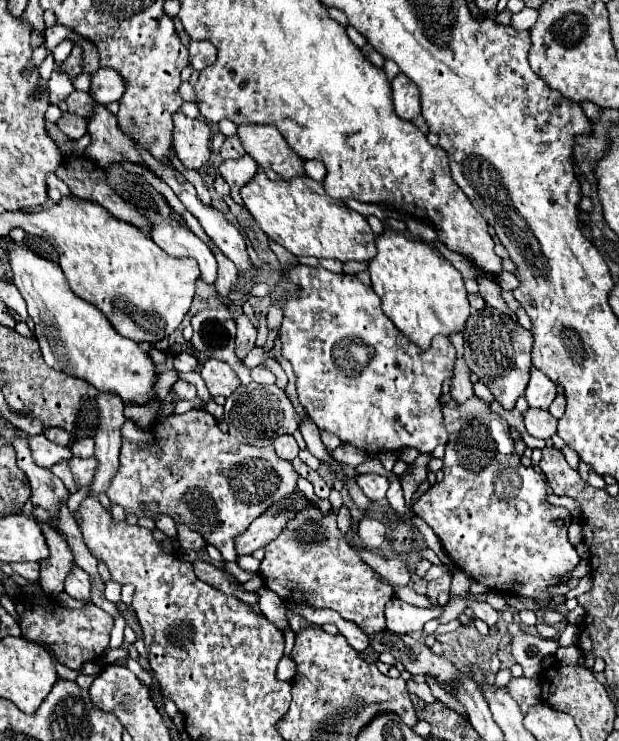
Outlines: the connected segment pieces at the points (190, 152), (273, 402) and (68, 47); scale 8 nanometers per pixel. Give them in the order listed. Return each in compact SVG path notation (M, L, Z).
M182 112L172 116L172 146L186 168L202 168L210 160L210 126L202 120L192 120Z
M250 382L248 386L240 386L234 394L226 398L224 404L224 422L228 424L230 436L234 436L242 444L250 446L270 446L282 434L294 434L298 430L298 422L294 420L294 408L288 400L286 392L274 386L260 386Z
M64 40L60 46L56 46L54 50L52 50L52 54L54 54L54 58L56 58L56 64L62 64L62 60L66 60L68 56L70 56L70 52L72 52L72 42L70 40Z

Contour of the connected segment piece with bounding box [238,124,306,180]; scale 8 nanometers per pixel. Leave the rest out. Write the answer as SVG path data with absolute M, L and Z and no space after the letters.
M264 124L238 126L238 136L246 154L250 154L262 168L274 170L284 180L306 176L304 160L286 144L284 136Z

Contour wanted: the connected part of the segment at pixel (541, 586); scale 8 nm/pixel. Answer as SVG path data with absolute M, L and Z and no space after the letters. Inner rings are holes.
M470 398L466 404L454 404L450 400L442 406L446 430L450 434L446 454L444 454L444 478L432 484L416 502L414 512L428 522L442 542L444 552L470 580L484 584L488 590L504 596L524 596L532 598L542 610L548 606L550 586L558 586L564 576L570 576L578 566L580 556L576 548L568 542L568 526L572 514L566 508L552 506L546 502L548 486L542 474L534 468L520 464L520 456L514 452L514 442L510 438L510 426L500 416L492 414L488 404L480 398ZM554 520L566 520L564 526L556 526Z

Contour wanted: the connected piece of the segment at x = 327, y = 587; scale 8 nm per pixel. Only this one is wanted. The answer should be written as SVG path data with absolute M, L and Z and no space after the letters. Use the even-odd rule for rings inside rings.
M306 502L304 508L298 510L296 516L286 522L280 536L276 540L272 540L270 544L266 544L266 548L264 548L266 556L260 564L258 576L286 604L310 604L314 608L336 610L342 618L356 622L368 636L372 636L386 628L384 606L386 606L386 602L390 602L394 598L394 588L390 584L386 584L380 578L380 574L360 558L360 554L348 542L346 534L340 532L336 518L338 516L334 514L334 510L328 510L328 514L324 514L316 502Z

